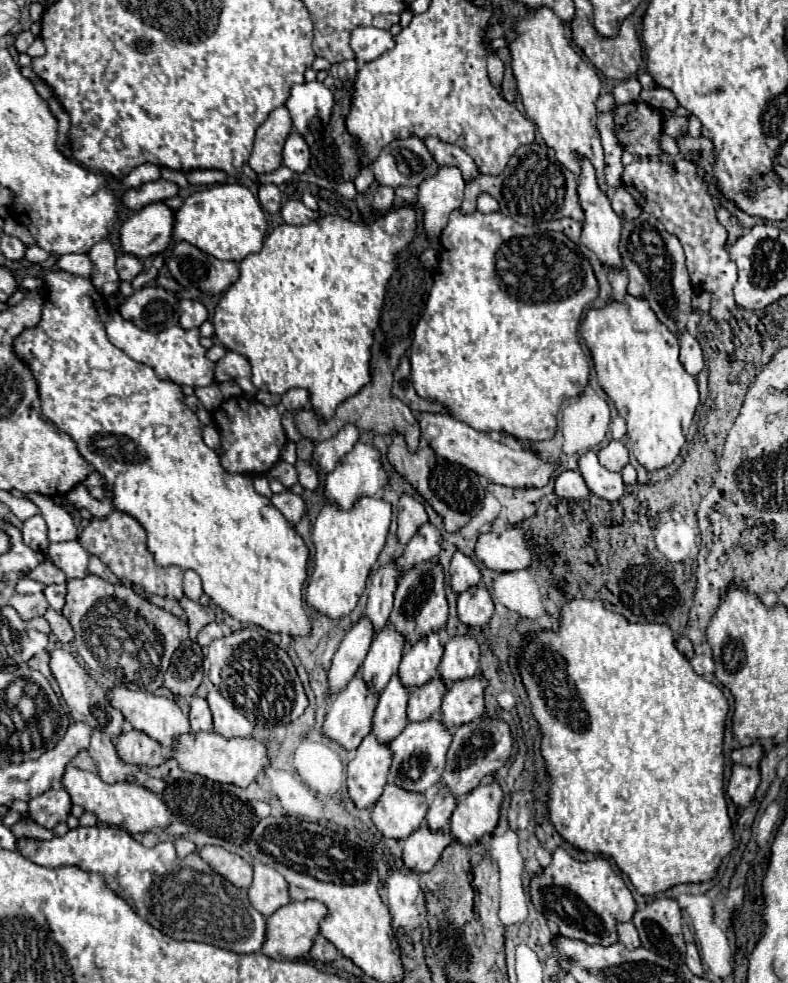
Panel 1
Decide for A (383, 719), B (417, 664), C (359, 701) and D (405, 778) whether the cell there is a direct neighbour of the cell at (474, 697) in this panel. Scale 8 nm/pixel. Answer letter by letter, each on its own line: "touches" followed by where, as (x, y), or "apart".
A: apart
B: apart
C: apart
D: touches (444, 723)

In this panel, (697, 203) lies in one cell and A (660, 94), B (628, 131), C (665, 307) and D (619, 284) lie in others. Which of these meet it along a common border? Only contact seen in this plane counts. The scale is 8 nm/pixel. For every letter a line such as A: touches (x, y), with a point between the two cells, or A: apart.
A: apart
B: touches (649, 156)
C: touches (676, 237)
D: apart

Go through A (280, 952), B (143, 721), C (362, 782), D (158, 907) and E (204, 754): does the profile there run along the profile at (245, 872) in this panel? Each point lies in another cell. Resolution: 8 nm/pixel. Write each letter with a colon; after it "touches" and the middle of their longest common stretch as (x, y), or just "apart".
A: apart
B: apart
C: apart
D: touches (220, 873)
E: apart

